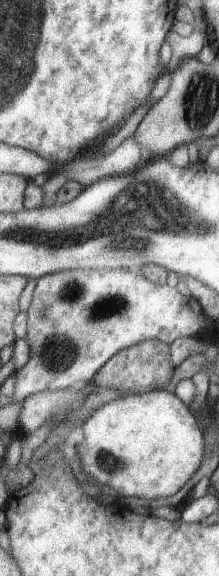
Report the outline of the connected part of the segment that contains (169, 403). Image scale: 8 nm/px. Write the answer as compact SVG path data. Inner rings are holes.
M169 390L128 394L111 400L95 409L93 415L83 422L82 428L85 435L83 445L78 444L76 450L85 475L91 475L101 485L109 485L121 497L171 497L197 473L203 461L203 432L189 407Z

